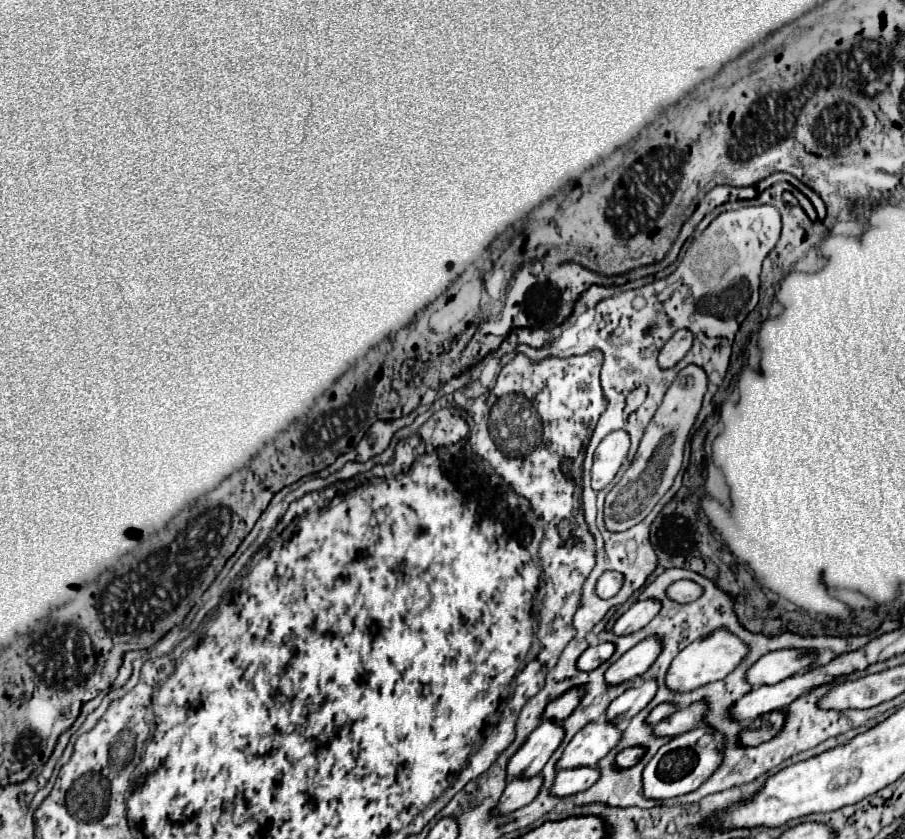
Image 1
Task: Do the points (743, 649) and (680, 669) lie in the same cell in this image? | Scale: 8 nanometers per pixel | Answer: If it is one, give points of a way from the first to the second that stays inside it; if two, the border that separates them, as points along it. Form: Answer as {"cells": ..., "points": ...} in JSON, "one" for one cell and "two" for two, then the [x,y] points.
{"cells":"one","points":[[692,664]]}

